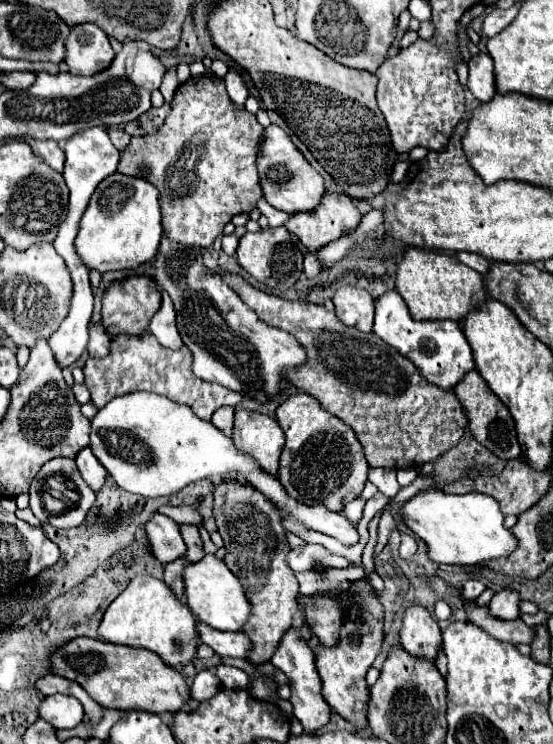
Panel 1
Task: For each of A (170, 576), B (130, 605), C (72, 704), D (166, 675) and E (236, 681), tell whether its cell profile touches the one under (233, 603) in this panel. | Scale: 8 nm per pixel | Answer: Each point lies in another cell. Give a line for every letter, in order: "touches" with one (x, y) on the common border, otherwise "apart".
A: touches (184, 582)
B: touches (191, 610)
C: apart
D: apart
E: apart

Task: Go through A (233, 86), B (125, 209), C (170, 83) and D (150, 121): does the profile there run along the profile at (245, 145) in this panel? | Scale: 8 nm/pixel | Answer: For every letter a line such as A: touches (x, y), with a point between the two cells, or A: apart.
A: touches (229, 95)
B: touches (153, 186)
C: touches (175, 93)
D: touches (159, 129)

